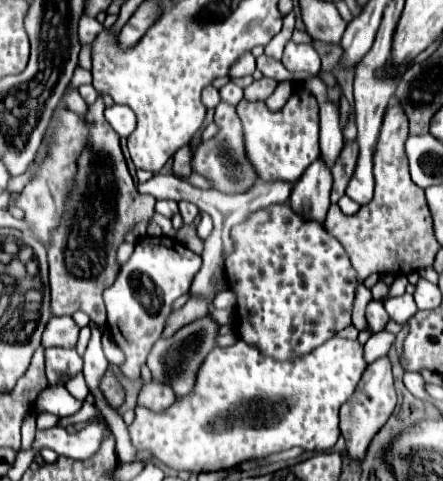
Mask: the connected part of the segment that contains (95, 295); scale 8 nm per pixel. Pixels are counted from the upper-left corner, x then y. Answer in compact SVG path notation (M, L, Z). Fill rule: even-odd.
M98 95L98 99L88 107L86 127L88 141L78 157L76 177L68 191L60 225L52 231L48 245L52 315L72 315L76 311L84 311L92 321L104 325L106 309L102 293L116 281L120 271L116 251L136 223L152 221L156 199L140 195L132 183L118 135L104 119L102 95Z

